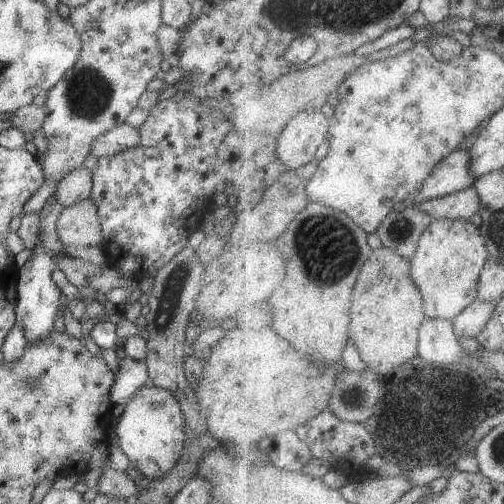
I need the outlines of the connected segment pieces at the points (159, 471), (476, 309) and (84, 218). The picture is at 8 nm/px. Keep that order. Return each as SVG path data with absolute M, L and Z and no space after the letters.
M154 385L142 386L126 403L117 420L118 446L136 470L147 477L163 477L184 453L184 419L180 403L169 390Z
M478 298L462 314L459 314L454 322L460 338L462 336L478 338L489 325L494 313L497 312L499 304L500 301L495 303Z
M88 199L74 206L64 207L58 215L56 234L68 252L72 247L103 247L97 206Z

